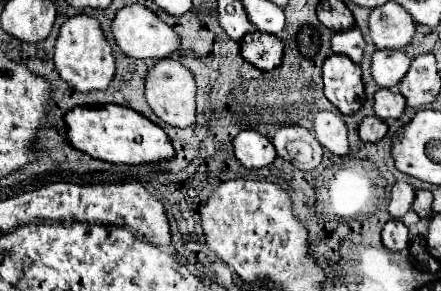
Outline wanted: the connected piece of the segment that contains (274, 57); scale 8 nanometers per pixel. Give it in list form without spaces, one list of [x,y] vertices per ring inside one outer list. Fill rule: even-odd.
[[[250,32],[240,40],[240,54],[260,70],[274,70],[282,62],[284,44],[280,38],[264,32]]]

